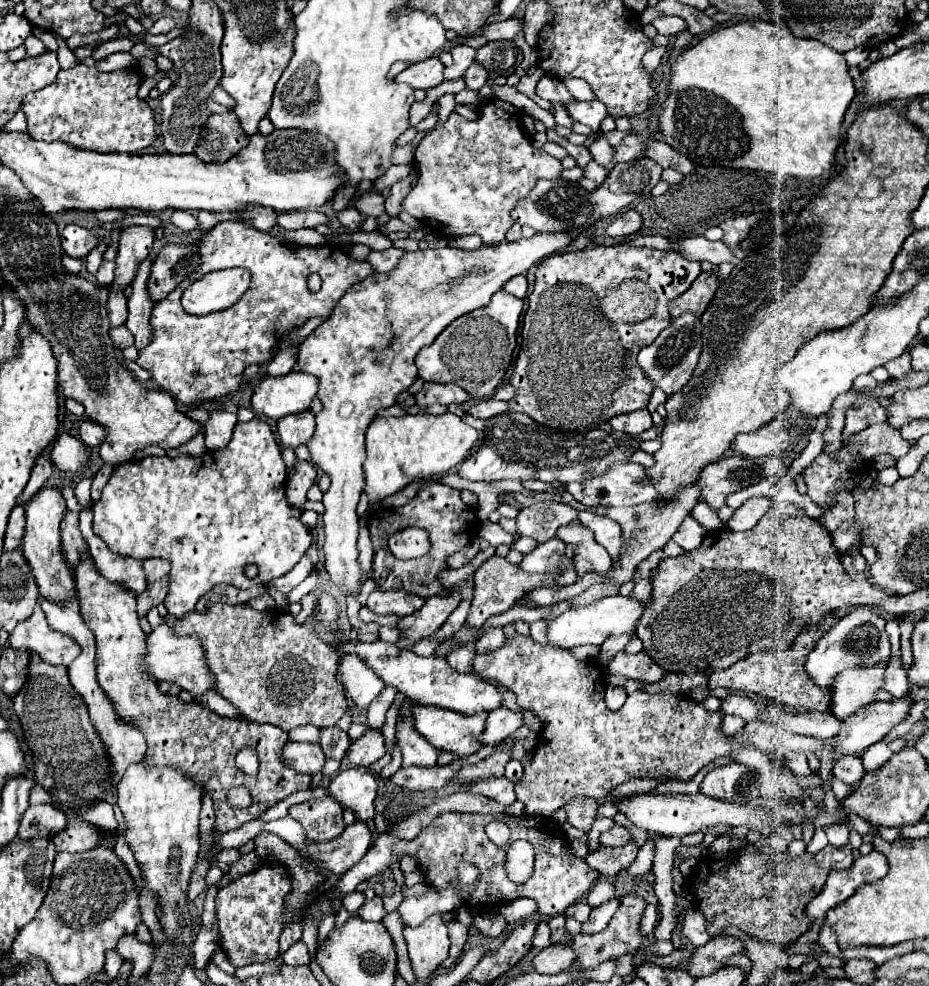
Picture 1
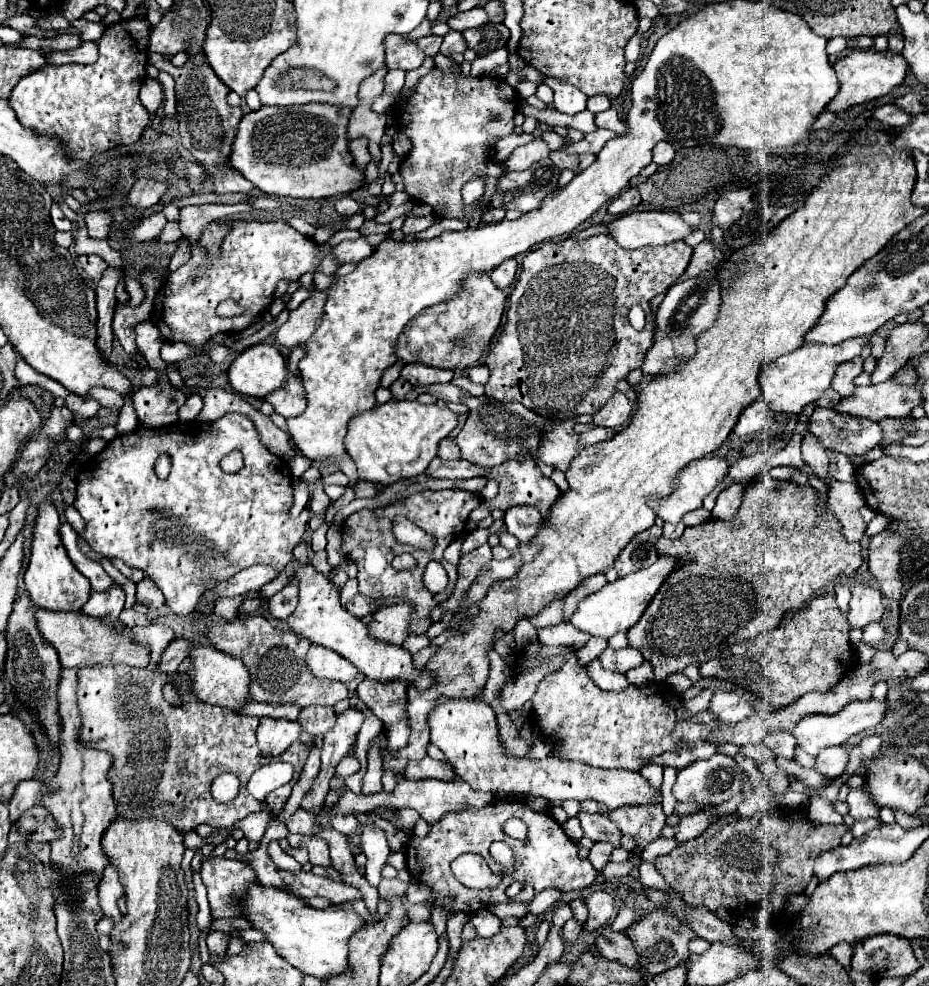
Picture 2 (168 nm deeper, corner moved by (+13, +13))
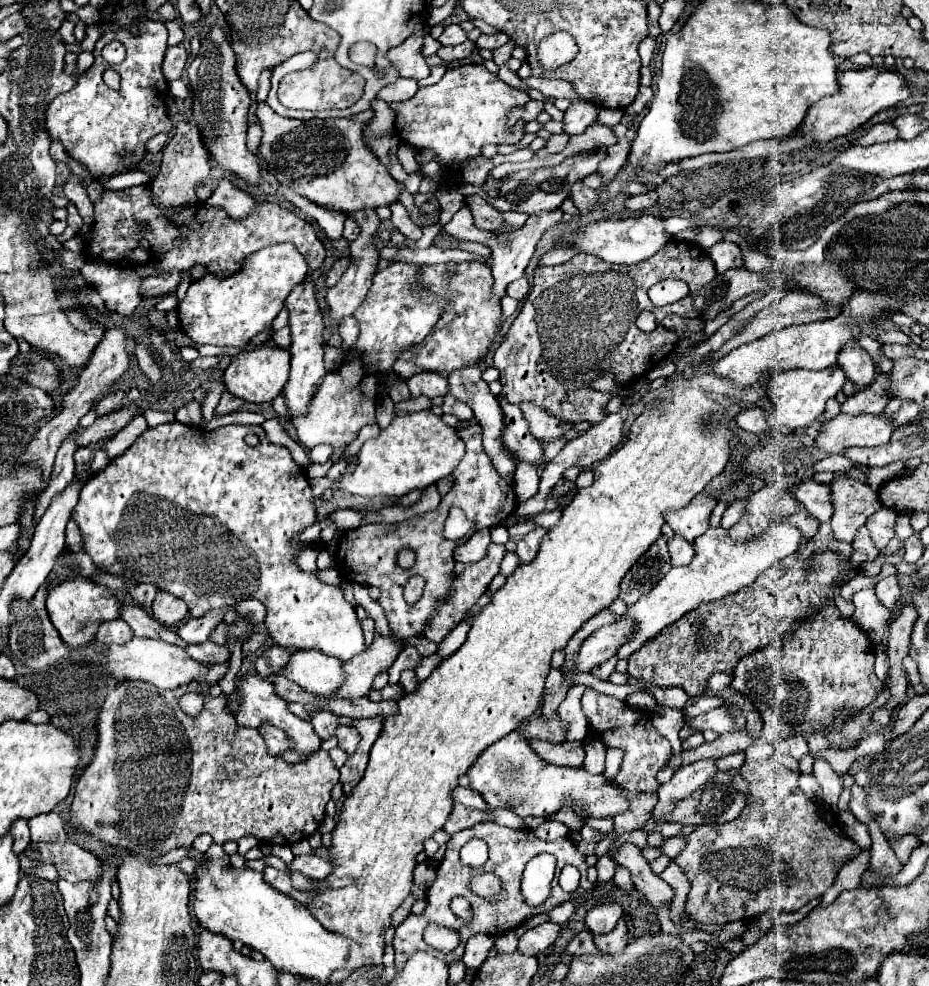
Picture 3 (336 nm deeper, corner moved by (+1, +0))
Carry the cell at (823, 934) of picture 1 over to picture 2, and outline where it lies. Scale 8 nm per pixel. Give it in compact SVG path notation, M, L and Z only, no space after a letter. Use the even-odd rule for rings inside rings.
M842 943L842 945L836 945L832 951L830 951L830 955L838 961L838 963L842 963L844 965L844 969L850 969L850 959L852 959L852 945L846 945L846 943Z

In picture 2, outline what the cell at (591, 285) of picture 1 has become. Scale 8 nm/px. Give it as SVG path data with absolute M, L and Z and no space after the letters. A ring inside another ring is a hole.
M594 235L584 241L564 239L558 243L544 243L540 249L530 251L524 257L518 283L510 293L506 323L486 355L486 365L490 369L486 397L496 401L518 401L534 409L534 413L552 419L584 413L594 415L616 393L616 383L642 365L646 351L654 343L656 329L648 301L658 293L666 293L670 285L680 279L690 257L692 247L684 241L628 251L614 245L614 239L608 235ZM632 305L640 305L646 311L646 327L642 331L636 331L628 321Z

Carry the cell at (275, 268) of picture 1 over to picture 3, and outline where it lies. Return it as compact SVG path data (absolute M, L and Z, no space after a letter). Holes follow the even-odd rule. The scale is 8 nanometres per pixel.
M286 242L286 244L274 244L268 248L262 248L254 254L250 254L250 258L242 260L240 270L236 270L234 274L226 276L226 278L214 278L212 274L206 274L204 278L192 282L192 286L188 288L184 300L178 304L178 330L184 332L194 344L212 344L212 346L246 346L250 342L250 338L254 338L256 334L270 330L272 320L278 316L278 312L284 308L284 300L290 294L290 290L304 282L308 274L308 262L306 258L302 258L302 254L298 252L298 248L294 248L294 244Z

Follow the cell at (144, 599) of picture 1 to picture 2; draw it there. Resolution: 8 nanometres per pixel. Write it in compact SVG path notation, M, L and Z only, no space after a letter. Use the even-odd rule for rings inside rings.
M148 577L136 585L136 601L140 601L148 609L158 609L164 605L162 591Z

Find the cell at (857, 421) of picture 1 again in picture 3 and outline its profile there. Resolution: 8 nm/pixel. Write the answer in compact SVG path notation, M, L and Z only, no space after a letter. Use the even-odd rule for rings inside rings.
M858 342L846 344L846 348L838 356L838 364L846 372L848 380L852 384L856 384L858 388L870 386L876 376L876 368L874 368L872 358L864 352L864 348L858 346Z

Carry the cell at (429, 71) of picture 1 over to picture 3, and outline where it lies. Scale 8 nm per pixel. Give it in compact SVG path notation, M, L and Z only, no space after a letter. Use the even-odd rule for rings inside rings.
M422 24L416 28L416 34L412 34L404 44L392 48L386 58L400 70L402 78L426 78L430 76L430 68L422 56L424 46L424 34L428 32L428 24Z

